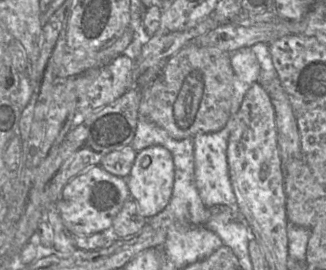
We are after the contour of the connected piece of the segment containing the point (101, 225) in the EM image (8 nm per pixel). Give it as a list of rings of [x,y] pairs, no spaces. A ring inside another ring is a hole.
[[[97,165],[75,176],[65,185],[56,207],[63,223],[74,236],[92,235],[112,232],[115,216],[130,197],[126,179],[114,176]]]

